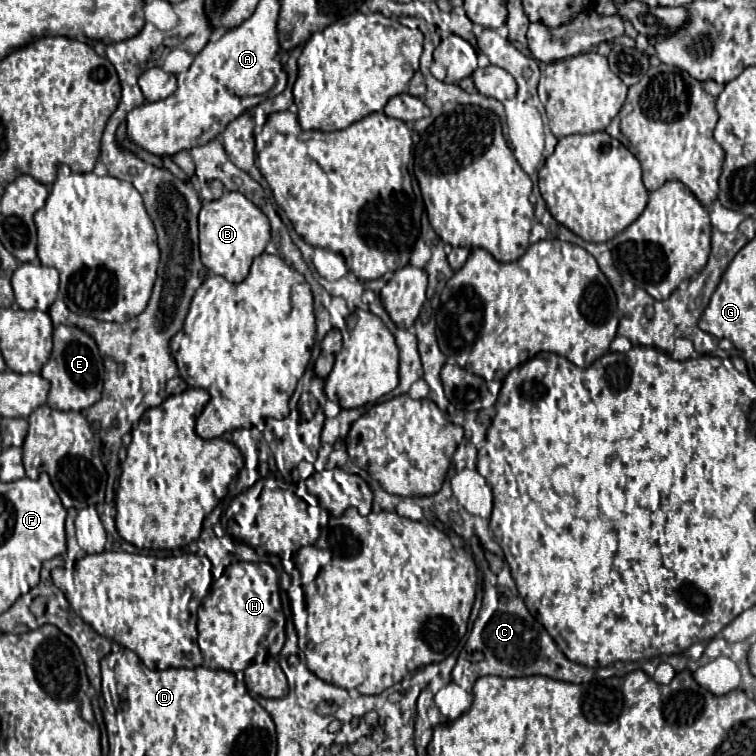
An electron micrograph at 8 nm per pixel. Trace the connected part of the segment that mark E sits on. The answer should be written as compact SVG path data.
M58 325L54 329L54 349L48 363L42 367L40 375L50 381L50 393L48 393L50 409L84 411L90 405L94 405L102 395L102 379L104 379L102 357L98 353L94 339L78 327Z

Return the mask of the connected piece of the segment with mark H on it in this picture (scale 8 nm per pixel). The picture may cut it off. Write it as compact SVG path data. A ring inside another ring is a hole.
M234 562L225 568L218 580L212 581L210 592L198 609L198 646L204 657L204 667L236 673L244 671L256 657L268 655L260 642L262 637L268 635L272 627L282 627L285 623L279 590L278 572L264 562ZM274 617L276 625L270 625Z

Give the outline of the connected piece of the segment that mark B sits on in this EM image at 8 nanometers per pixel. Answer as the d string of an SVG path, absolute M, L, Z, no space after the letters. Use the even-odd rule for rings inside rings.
M226 191L220 199L204 203L200 209L200 255L202 263L216 275L226 277L232 283L240 283L254 261L262 255L270 241L268 217L242 193Z

